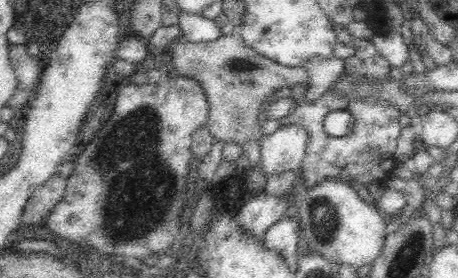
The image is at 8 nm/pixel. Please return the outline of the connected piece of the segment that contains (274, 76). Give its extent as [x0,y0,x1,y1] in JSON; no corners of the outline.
[166,30,309,143]

